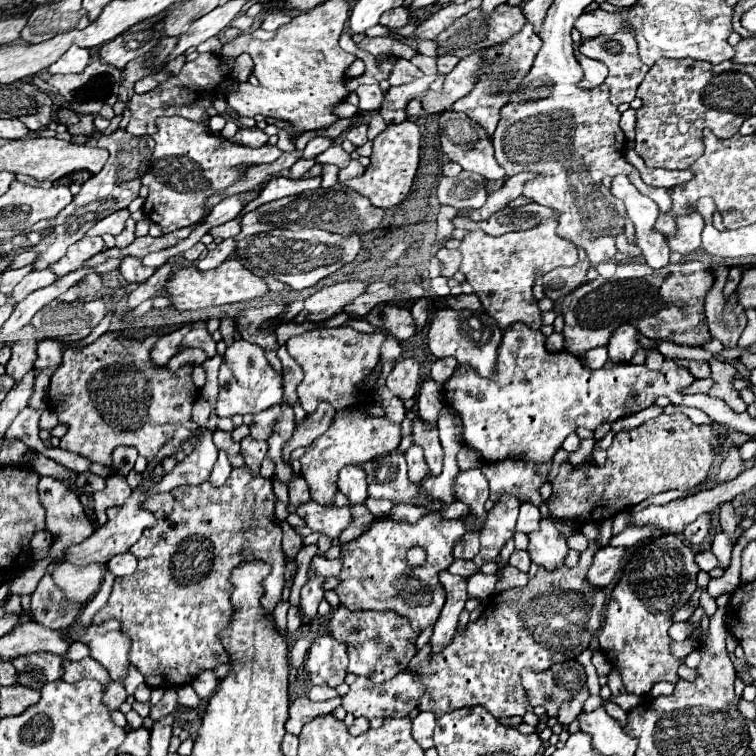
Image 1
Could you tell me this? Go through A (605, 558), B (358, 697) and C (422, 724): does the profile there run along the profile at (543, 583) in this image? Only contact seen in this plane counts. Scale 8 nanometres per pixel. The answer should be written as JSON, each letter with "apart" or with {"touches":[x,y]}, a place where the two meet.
{"A":{"touches":[588,571]},"B":{"touches":[423,683]},"C":{"touches":[431,711]}}

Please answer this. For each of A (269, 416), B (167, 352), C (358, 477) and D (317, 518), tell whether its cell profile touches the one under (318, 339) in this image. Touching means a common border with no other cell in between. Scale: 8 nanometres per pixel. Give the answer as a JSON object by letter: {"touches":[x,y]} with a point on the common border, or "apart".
{"A":"apart","B":"apart","C":{"touches":[341,470]},"D":{"touches":[321,502]}}

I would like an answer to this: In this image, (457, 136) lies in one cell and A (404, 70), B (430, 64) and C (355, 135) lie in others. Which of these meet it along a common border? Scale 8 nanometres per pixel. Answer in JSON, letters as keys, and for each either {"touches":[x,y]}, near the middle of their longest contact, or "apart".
{"A":"apart","B":"apart","C":"apart"}

